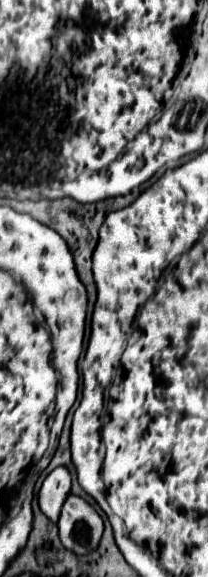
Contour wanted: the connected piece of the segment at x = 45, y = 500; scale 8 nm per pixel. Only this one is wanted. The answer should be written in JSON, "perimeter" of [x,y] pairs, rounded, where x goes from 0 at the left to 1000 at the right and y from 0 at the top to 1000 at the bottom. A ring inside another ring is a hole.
{"perimeter":[[[269,809],[202,837],[192,854],[183,854],[183,875],[202,882],[202,889],[240,899],[240,903],[279,903],[298,872],[317,865],[317,858],[337,854],[337,820],[317,809]]]}

